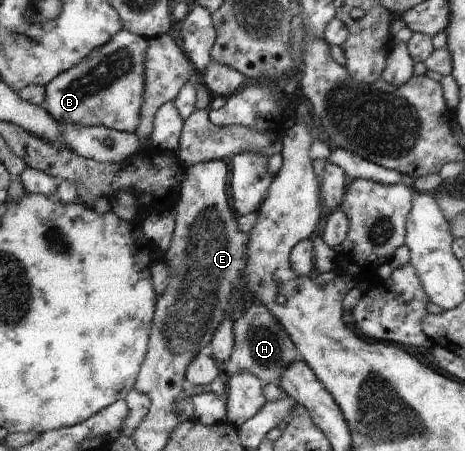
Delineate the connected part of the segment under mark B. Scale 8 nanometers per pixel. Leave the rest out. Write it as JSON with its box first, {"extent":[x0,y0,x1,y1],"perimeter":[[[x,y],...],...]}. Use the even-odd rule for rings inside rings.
{"extent":[45,28,148,133],"perimeter":[[[122,28],[106,45],[98,46],[78,65],[45,85],[45,110],[59,124],[104,126],[119,132],[134,133],[139,124],[145,90],[144,62],[148,44],[148,38]]]}

